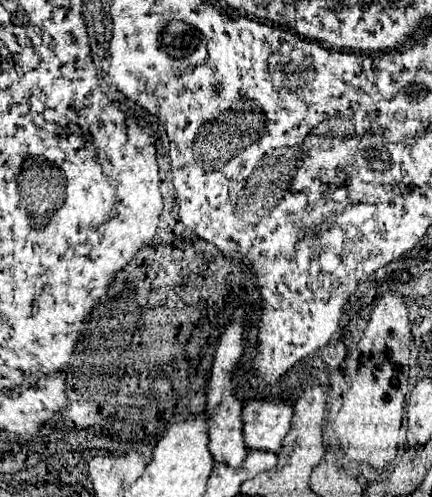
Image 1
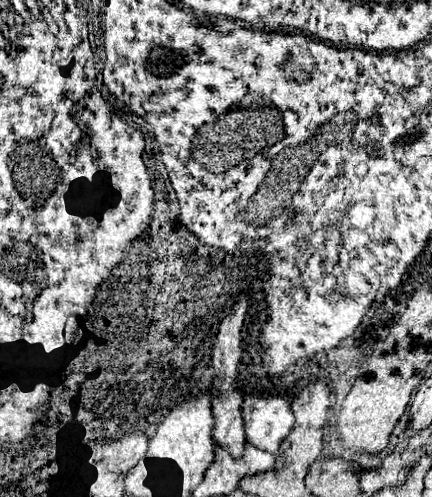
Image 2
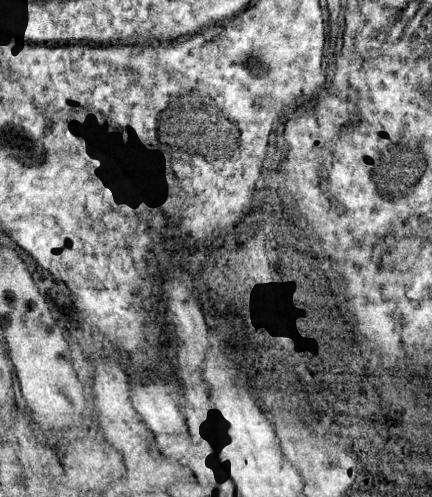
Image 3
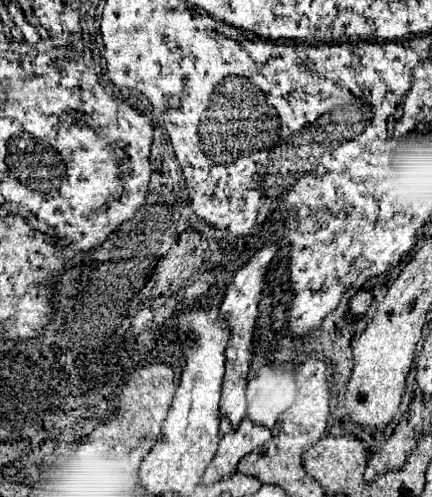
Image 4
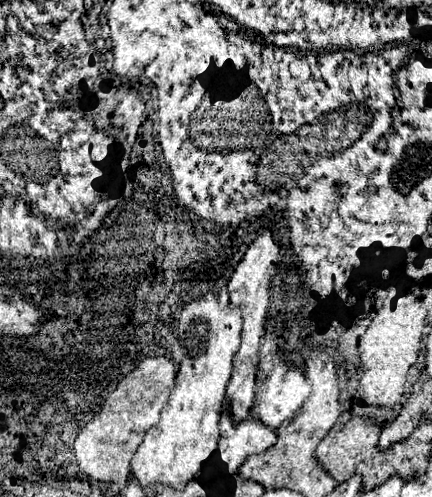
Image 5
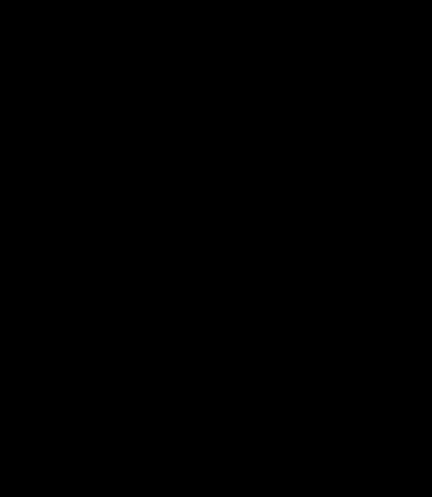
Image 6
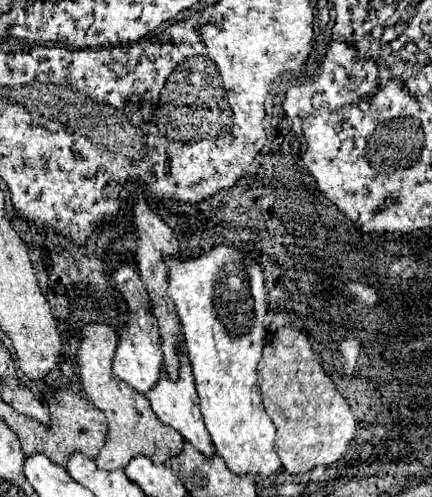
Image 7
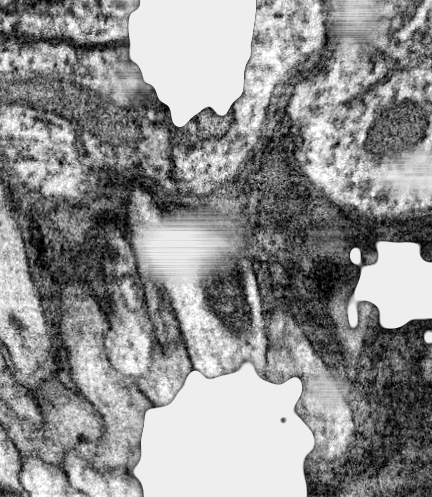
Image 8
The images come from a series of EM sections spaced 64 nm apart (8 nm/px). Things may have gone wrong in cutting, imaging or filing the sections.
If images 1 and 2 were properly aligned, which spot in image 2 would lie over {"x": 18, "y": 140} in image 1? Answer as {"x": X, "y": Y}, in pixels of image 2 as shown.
{"x": 20, "y": 132}

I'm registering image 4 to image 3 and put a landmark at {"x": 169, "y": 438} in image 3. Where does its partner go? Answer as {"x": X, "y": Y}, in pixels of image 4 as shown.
{"x": 257, "y": 436}

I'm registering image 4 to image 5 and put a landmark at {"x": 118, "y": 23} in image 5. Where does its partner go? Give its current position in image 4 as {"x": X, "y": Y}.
{"x": 110, "y": 27}

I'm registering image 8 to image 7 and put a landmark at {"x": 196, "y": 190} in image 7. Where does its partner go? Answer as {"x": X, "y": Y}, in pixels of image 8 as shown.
{"x": 194, "y": 196}

